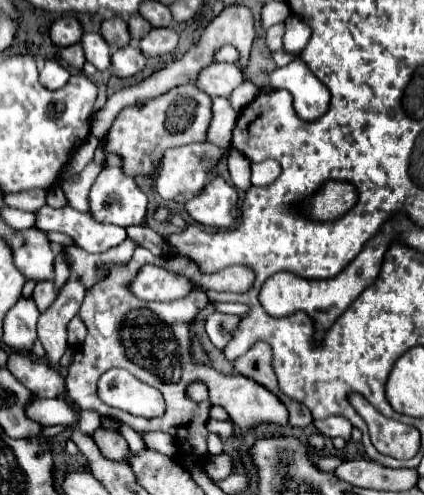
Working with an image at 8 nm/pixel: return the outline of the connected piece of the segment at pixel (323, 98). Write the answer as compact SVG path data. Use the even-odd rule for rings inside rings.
M294 59L290 65L276 69L270 85L274 89L290 91L294 97L294 109L306 121L318 119L328 111L330 93L302 59Z

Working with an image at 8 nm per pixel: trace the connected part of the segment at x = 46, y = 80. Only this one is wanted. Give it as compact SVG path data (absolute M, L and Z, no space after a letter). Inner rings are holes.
M48 59L44 63L44 67L40 69L40 83L46 89L60 89L66 85L68 79L70 79L70 71L66 67L62 67L58 61Z

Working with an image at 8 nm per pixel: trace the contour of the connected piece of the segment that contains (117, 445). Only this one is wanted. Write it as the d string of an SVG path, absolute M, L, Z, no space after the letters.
M98 427L96 433L94 433L94 443L98 445L100 453L102 453L106 459L110 459L110 461L124 461L124 463L128 461L130 449L128 449L126 439L124 439L120 433Z

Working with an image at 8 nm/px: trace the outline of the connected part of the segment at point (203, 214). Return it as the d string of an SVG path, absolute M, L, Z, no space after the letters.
M216 177L200 195L186 201L186 211L206 227L230 229L238 221L238 191Z

